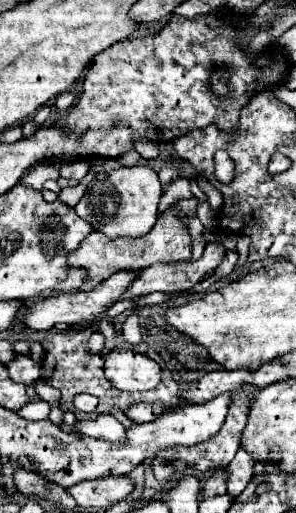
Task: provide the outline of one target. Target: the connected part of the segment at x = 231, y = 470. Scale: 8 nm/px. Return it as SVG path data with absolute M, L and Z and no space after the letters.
M240 445L236 457L228 465L228 495L230 497L240 495L240 491L246 487L246 483L252 477L252 469L254 469L254 461L252 457L248 457L248 451Z

